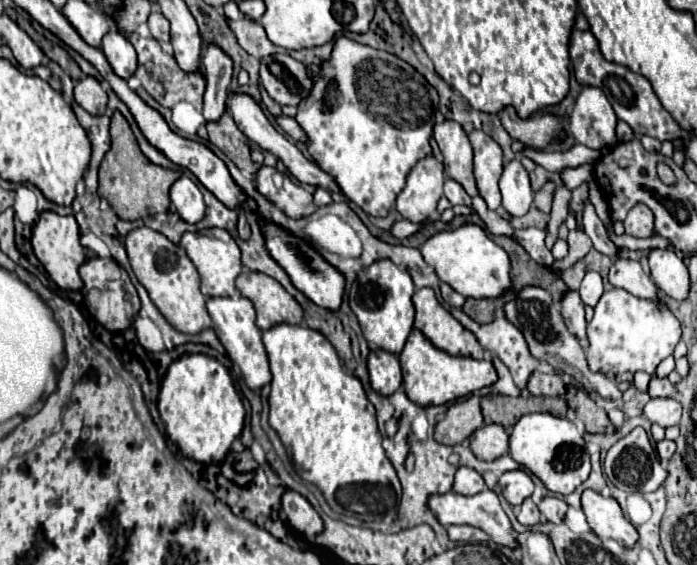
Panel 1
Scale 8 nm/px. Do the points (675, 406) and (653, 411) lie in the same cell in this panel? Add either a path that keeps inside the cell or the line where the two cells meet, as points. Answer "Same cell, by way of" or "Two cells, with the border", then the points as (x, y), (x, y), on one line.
Same cell, by way of (664, 407)

